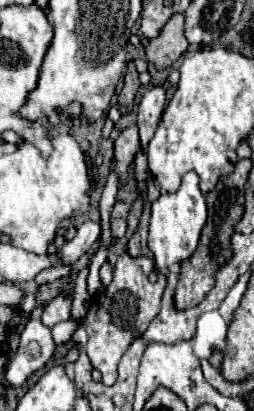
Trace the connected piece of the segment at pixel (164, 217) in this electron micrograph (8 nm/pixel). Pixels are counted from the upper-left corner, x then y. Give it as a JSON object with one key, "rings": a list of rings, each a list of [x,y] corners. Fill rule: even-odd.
{"rings":[[[188,172],[182,176],[182,184],[174,194],[162,192],[152,202],[152,214],[150,214],[150,226],[148,226],[148,248],[154,254],[156,270],[168,270],[168,266],[182,262],[190,258],[196,250],[202,226],[207,221],[208,210],[206,200],[198,186],[198,174]]]}

